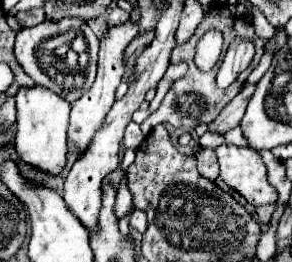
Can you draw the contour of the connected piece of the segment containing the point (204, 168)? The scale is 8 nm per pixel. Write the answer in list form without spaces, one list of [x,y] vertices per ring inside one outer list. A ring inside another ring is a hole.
[[[199,149],[195,157],[197,157],[199,173],[205,173],[205,177],[207,177],[207,179],[215,181],[215,179],[217,179],[217,175],[219,175],[219,165],[217,165],[215,149]]]

